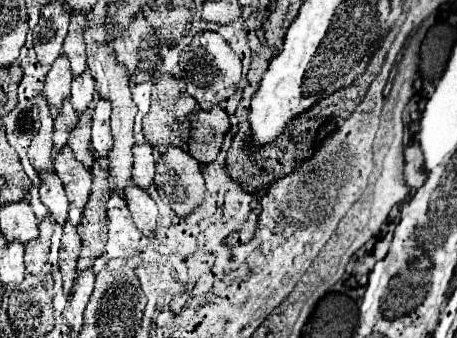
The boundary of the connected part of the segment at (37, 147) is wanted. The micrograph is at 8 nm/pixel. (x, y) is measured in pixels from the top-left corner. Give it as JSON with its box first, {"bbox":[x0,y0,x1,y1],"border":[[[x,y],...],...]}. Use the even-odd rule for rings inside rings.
{"bbox":[28,92,54,170],"border":[[[40,92],[36,96],[36,106],[40,110],[40,128],[34,136],[34,140],[28,146],[28,158],[36,170],[52,170],[52,126],[54,116],[52,110]]]}

